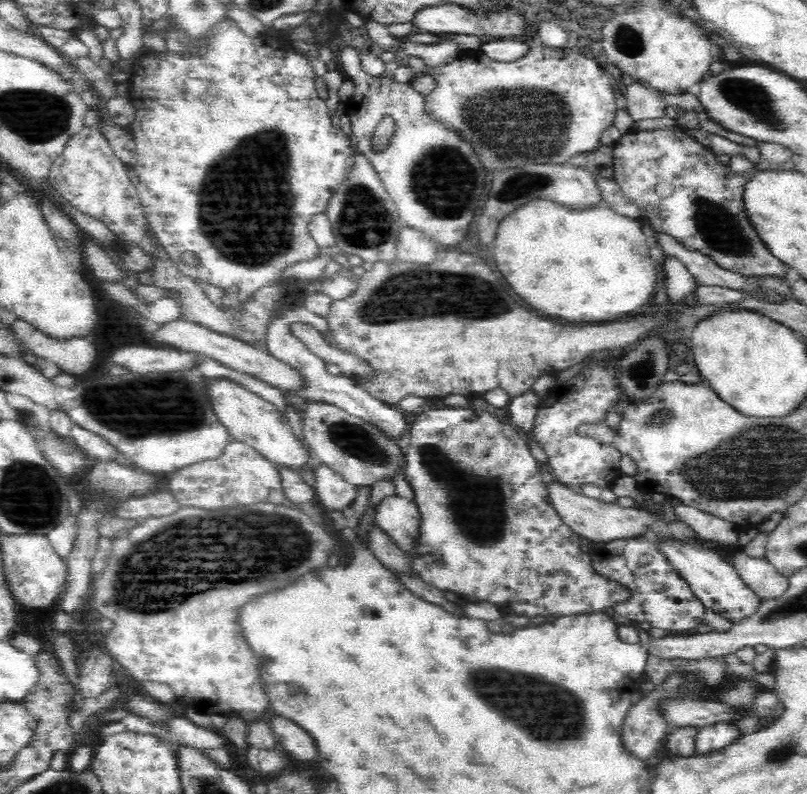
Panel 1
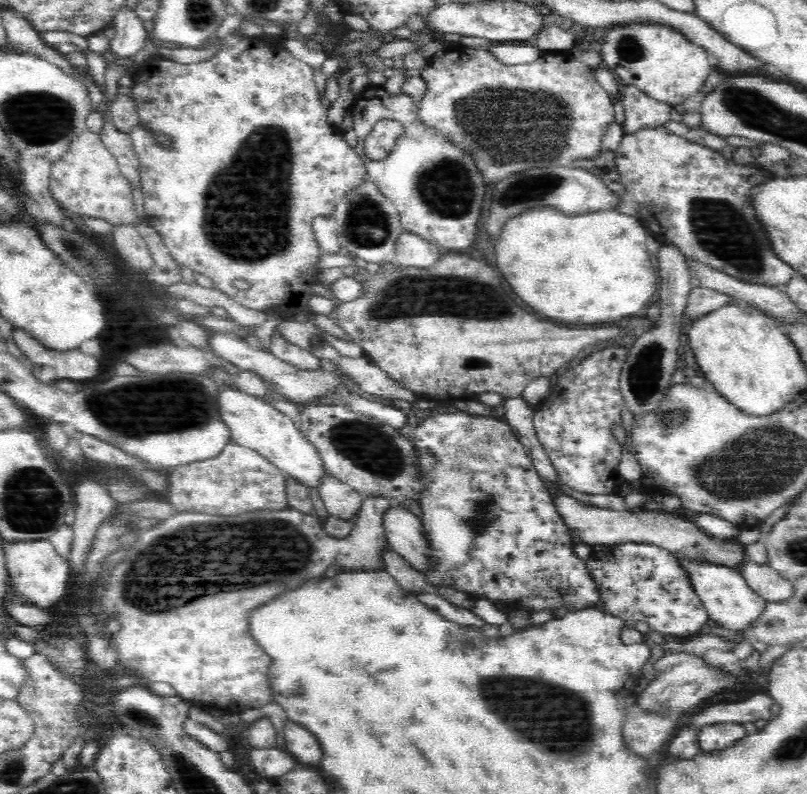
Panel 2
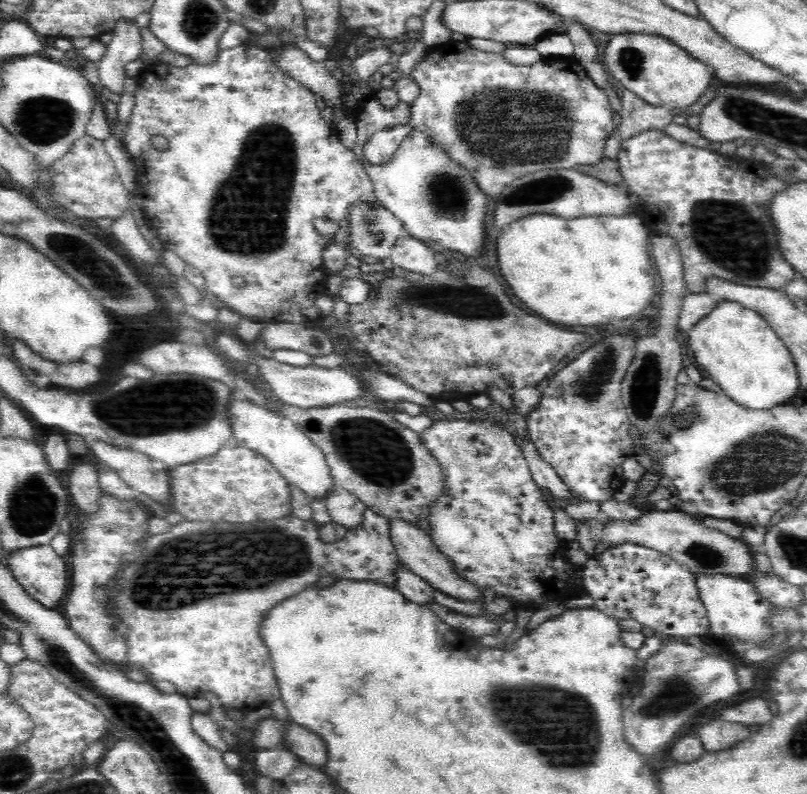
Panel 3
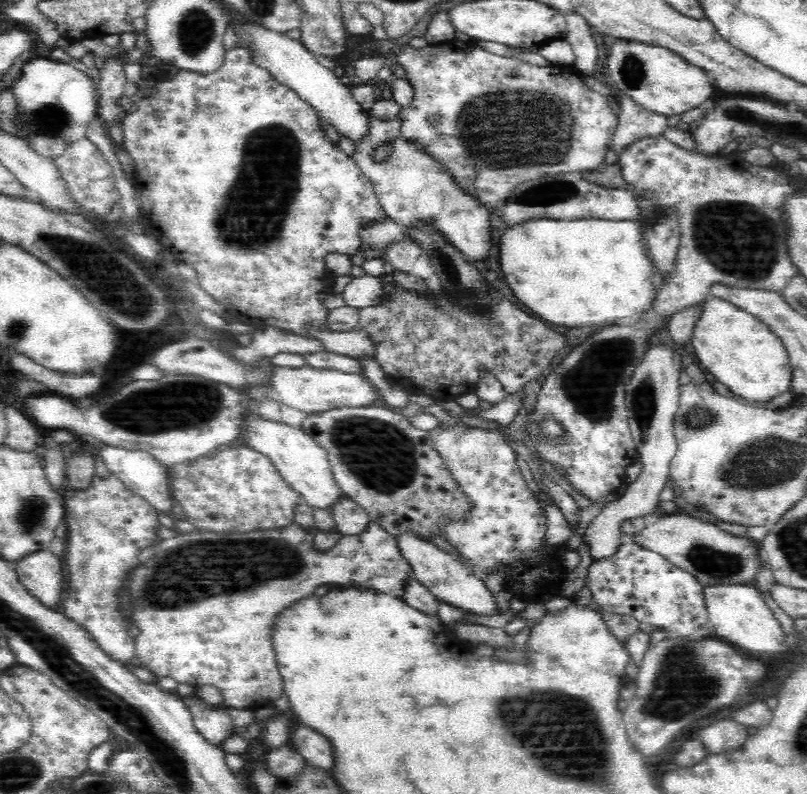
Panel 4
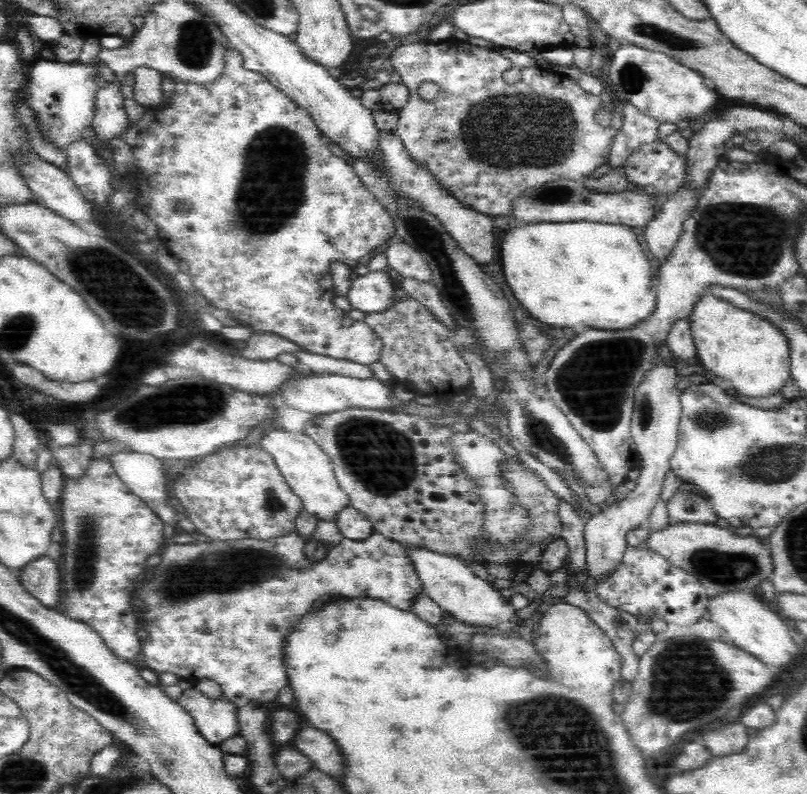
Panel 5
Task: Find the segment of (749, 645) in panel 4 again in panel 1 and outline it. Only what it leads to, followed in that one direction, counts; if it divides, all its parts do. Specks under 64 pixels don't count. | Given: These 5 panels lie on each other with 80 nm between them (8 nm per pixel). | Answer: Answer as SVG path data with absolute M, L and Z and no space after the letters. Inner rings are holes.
M656 540L659 552L674 567L679 575L691 586L693 593L701 600L704 607L714 611L732 622L740 622L756 614L760 608L760 598L736 572L730 558L710 547L697 547L697 544L681 544L680 540Z

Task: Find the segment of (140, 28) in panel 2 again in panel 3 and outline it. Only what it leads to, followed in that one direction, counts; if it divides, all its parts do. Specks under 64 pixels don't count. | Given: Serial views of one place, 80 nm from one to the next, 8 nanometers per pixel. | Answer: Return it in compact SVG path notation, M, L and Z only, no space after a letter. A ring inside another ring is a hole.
M118 20L114 36L107 44L106 53L97 62L99 78L105 88L105 95L114 98L126 92L124 79L127 77L124 67L129 62L140 59L142 52L141 29L129 20Z

